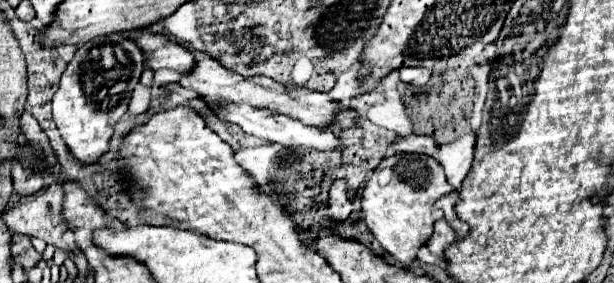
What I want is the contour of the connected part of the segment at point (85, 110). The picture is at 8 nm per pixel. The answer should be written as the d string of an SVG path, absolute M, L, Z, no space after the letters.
M106 34L86 46L78 46L74 58L62 74L60 88L52 98L54 122L70 152L78 160L90 164L108 150L112 126L128 110L132 90L144 68L142 64L144 54L140 52L140 46L124 34Z

